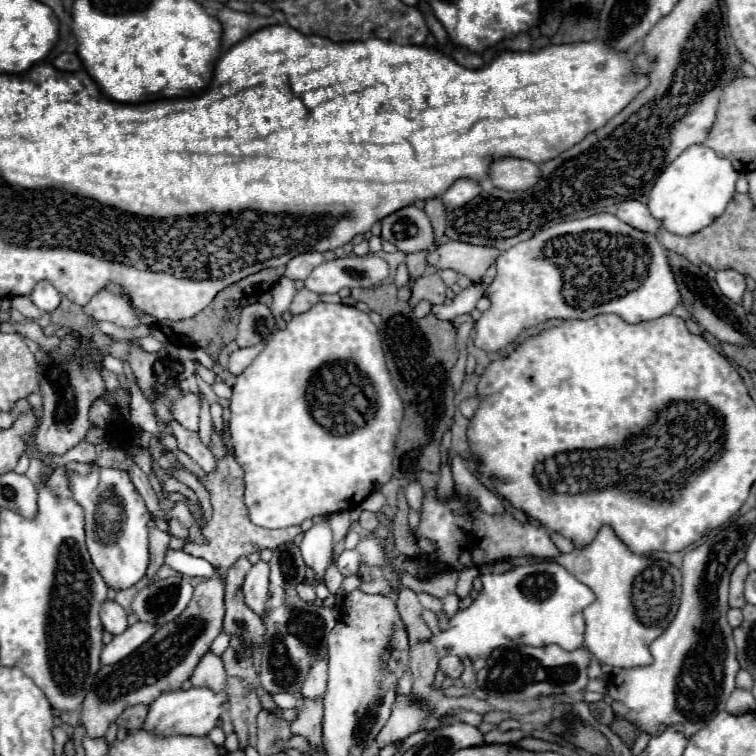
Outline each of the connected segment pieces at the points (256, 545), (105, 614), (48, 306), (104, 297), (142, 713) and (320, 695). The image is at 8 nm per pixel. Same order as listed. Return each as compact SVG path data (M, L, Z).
M226 450L226 456L222 460L218 460L216 470L204 474L202 478L198 478L204 488L210 494L210 502L212 502L212 516L210 520L202 526L202 536L204 542L200 544L192 544L188 542L184 546L184 552L192 554L192 556L200 556L204 560L208 560L212 566L216 566L220 572L226 572L238 558L242 556L250 556L252 552L260 552L264 548L276 550L278 546L294 540L296 534L300 534L300 526L292 526L292 528L282 528L282 530L268 530L268 528L258 528L250 522L244 500L242 500L242 492L244 492L244 484L242 484L242 468L236 464L234 456Z
M106 600L100 608L100 620L102 620L102 626L106 632L110 634L122 634L128 624L126 624L126 612L122 610L122 606L118 606L116 602L110 602Z
M40 280L34 288L34 292L30 294L30 300L42 310L42 312L52 312L58 308L60 304L60 292L48 282L48 280Z
M102 288L94 294L94 298L82 308L84 314L92 316L94 320L108 320L122 328L136 328L140 326L140 318L124 292L110 292Z
M138 704L138 708L126 708L126 712L122 712L122 716L118 718L118 726L122 726L124 730L136 730L144 724L144 718L148 714L148 706Z
M316 660L306 676L302 686L302 694L306 700L324 700L326 694L326 680L328 680L328 662Z

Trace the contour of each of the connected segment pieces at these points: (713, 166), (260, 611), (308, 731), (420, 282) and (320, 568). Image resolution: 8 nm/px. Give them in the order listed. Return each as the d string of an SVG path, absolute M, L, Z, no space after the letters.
M694 144L686 148L686 152L682 152L656 180L648 198L648 210L660 222L662 230L678 236L692 236L710 226L724 212L734 194L736 178L738 172L734 172L730 160L722 160L714 150Z
M256 562L252 570L248 572L244 584L242 584L242 594L246 598L246 606L252 608L258 616L264 616L266 612L266 602L268 602L268 564L266 562Z
M302 700L298 718L290 726L292 734L306 738L308 744L318 750L322 744L322 704L306 704L306 700Z
M434 272L430 276L420 276L414 282L410 306L416 306L420 300L428 300L430 304L444 304L444 298L446 298L446 284L442 282L440 274Z
M326 518L318 520L308 532L304 532L300 550L302 550L302 558L306 566L314 570L316 580L324 580L328 566L334 562L332 558L334 542L332 542L332 532Z

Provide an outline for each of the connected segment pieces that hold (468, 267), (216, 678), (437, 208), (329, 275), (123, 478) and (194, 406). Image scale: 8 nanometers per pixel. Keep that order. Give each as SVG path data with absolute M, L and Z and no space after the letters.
M450 240L430 252L426 262L436 270L456 270L478 284L498 256L500 252L494 252L494 248L478 248L472 244Z
M206 652L206 656L200 660L200 664L196 666L192 678L190 678L192 686L206 686L212 688L216 692L224 692L226 688L226 672L222 666L220 656L214 656L212 652Z
M430 198L426 200L426 208L424 212L428 214L432 226L434 226L434 234L438 238L444 236L444 226L446 226L446 208L444 208L444 202L440 198Z
M348 256L320 264L304 280L316 294L336 294L342 288L372 288L388 278L388 264L378 256Z
M94 466L90 476L78 476L70 472L70 484L74 490L74 500L86 512L86 546L92 564L104 578L108 588L124 590L140 582L148 568L148 532L146 524L150 514L144 506L142 496L130 482L124 470L102 470Z
M184 394L178 398L174 406L174 420L178 420L188 430L198 430L198 412L200 412L200 398L196 394Z

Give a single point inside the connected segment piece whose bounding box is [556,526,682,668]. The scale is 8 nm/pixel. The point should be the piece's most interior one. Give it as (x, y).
(619, 624)

